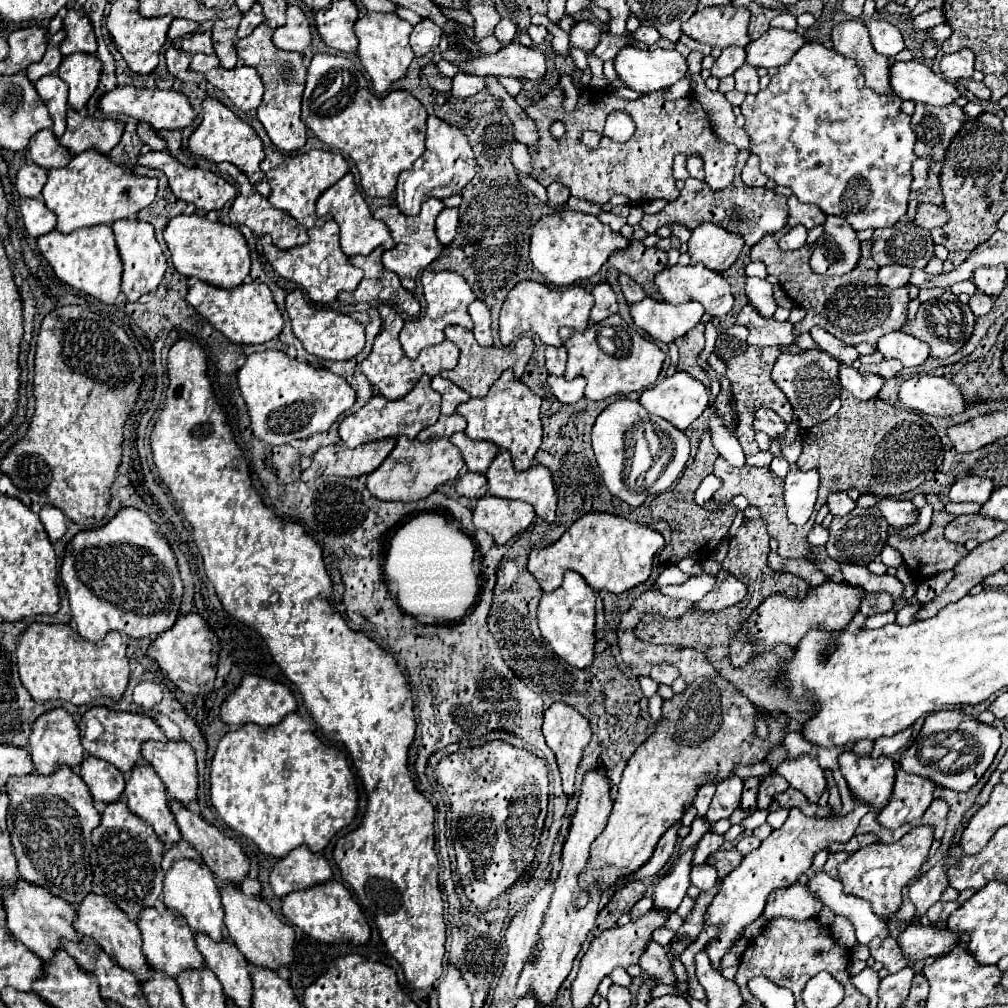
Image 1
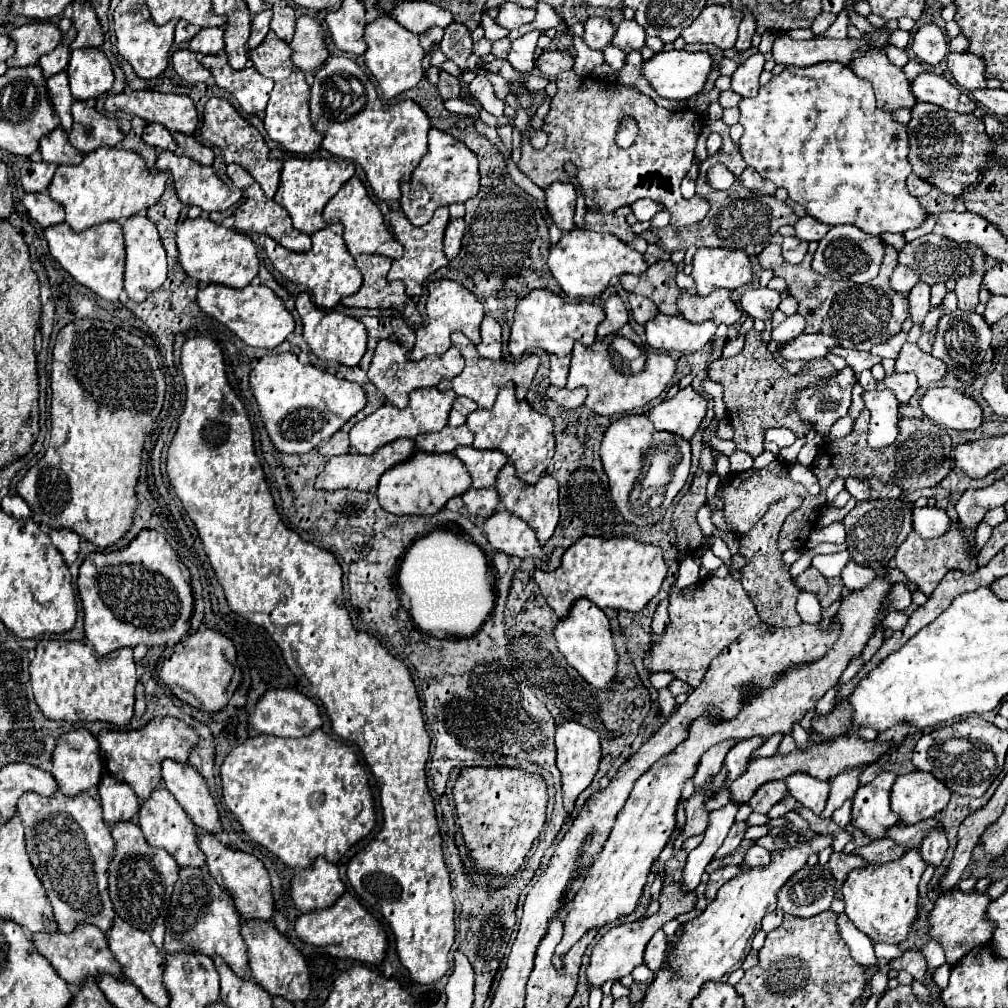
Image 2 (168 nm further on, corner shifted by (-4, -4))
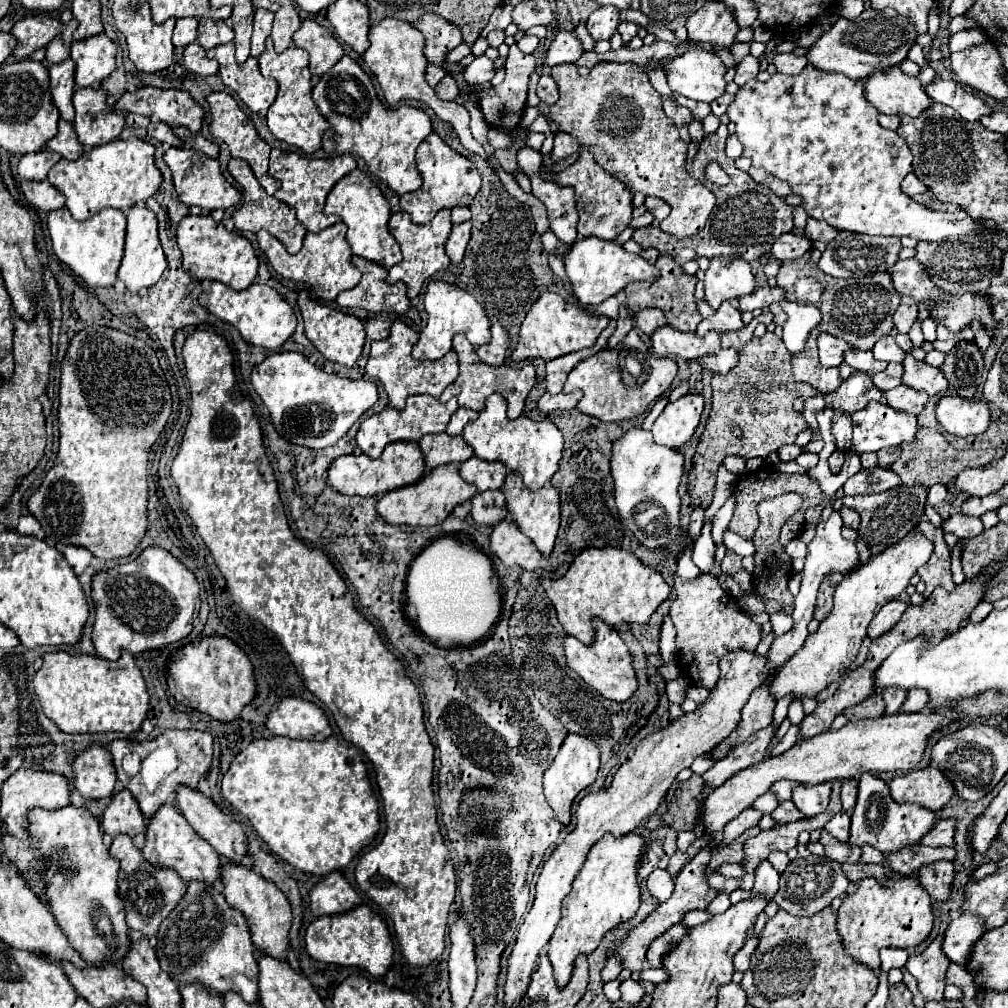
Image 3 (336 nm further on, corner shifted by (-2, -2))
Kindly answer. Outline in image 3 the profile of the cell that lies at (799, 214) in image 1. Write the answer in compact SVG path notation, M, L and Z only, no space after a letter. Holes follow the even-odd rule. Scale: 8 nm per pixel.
M809 218L807 226L805 226L805 236L809 240L819 240L819 242L831 242L837 236L837 230L833 226L829 226L825 220L815 220Z

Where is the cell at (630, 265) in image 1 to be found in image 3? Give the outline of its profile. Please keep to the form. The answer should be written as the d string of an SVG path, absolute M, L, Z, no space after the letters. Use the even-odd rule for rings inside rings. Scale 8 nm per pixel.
M667 254L657 258L657 270L661 272L661 276L653 282L629 282L625 288L627 294L627 306L637 312L643 308L659 308L665 312L667 320L671 326L677 326L677 330L683 332L695 332L697 322L701 322L701 314L697 310L695 304L695 284L697 278L695 276L687 276L681 272L681 266L677 262L673 262L673 258L669 258Z

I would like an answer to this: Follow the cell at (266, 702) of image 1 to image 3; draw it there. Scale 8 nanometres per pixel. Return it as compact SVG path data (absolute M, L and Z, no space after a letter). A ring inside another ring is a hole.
M297 696L281 698L281 702L269 712L265 726L271 734L287 738L325 740L331 734L323 710Z

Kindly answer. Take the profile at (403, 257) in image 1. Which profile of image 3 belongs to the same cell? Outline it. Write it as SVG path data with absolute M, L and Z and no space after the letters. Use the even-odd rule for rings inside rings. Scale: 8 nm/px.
M439 210L435 214L435 218L429 224L423 224L423 226L413 224L407 212L393 214L389 218L389 230L401 246L403 260L399 264L395 264L393 268L389 268L389 276L387 276L385 282L387 284L395 284L399 280L405 282L407 284L407 296L415 298L421 292L421 288L423 288L423 284L429 276L433 276L437 270L445 270L449 266L449 256L445 254L445 242L451 234L451 226L453 226L453 222L451 222L449 210Z

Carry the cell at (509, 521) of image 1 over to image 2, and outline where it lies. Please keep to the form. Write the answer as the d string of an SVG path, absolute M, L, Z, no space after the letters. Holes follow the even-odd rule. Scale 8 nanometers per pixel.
M507 510L495 512L485 520L485 534L495 552L517 558L543 558L541 544L535 538L535 532L517 516Z

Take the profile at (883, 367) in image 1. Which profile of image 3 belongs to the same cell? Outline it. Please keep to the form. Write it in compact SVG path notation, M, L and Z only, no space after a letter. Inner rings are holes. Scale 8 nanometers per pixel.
M897 386L889 392L885 392L887 396L887 402L895 408L895 410L905 410L905 412L911 412L911 414L919 414L927 402L927 394L923 390L915 390L911 386Z

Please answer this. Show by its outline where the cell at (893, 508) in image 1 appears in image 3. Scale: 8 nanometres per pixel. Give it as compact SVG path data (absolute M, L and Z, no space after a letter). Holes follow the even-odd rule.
M955 514L955 516L949 516L947 520L943 520L941 530L947 534L955 534L959 538L969 538L969 536L981 534L983 524L979 518L965 518L963 514Z

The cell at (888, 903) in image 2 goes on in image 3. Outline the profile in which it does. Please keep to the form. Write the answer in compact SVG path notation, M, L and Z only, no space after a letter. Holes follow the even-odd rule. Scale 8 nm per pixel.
M917 874L889 878L887 882L877 882L875 878L857 880L855 890L843 896L843 904L837 912L837 930L849 954L857 962L869 968L879 968L879 950L889 944L889 948L899 948L893 940L909 940L909 948L919 946L933 928L931 898L919 884ZM881 940L881 946L879 946ZM877 944L877 946L875 946Z

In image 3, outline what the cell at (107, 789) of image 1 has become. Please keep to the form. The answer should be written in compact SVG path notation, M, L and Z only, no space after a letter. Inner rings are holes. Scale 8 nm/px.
M121 790L111 796L111 802L107 804L101 818L101 828L109 836L117 834L135 836L139 832L145 832L145 818L129 790Z

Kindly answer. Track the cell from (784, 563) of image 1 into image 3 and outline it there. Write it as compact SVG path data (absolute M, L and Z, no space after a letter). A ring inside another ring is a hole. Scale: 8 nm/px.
M825 576L825 580L819 586L819 594L817 594L817 606L815 606L815 618L821 622L825 618L825 614L829 614L831 606L833 606L833 590L835 586L829 584L829 576Z

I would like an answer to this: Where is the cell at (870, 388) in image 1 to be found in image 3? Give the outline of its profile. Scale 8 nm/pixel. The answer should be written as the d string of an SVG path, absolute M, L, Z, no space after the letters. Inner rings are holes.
M869 402L863 410L857 410L853 416L853 452L877 452L885 448L899 446L901 442L913 442L917 432L915 414L907 414L891 408L889 404Z

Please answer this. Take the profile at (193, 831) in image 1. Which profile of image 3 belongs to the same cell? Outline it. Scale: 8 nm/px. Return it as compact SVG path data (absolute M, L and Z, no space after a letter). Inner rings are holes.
M235 862L221 864L221 882L223 882L223 896L229 902L229 906L245 914L257 950L275 956L279 960L285 960L285 950L289 946L289 928L291 928L291 906L285 894L271 880L265 880L255 870Z

